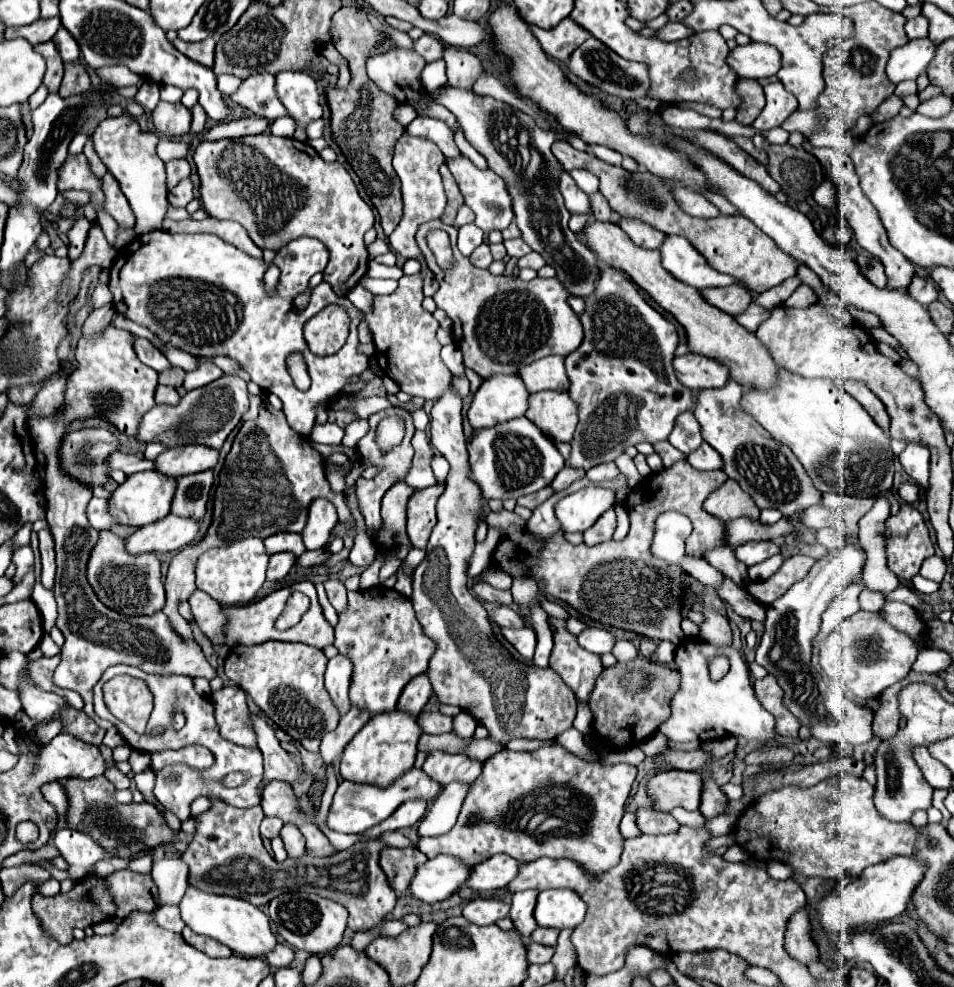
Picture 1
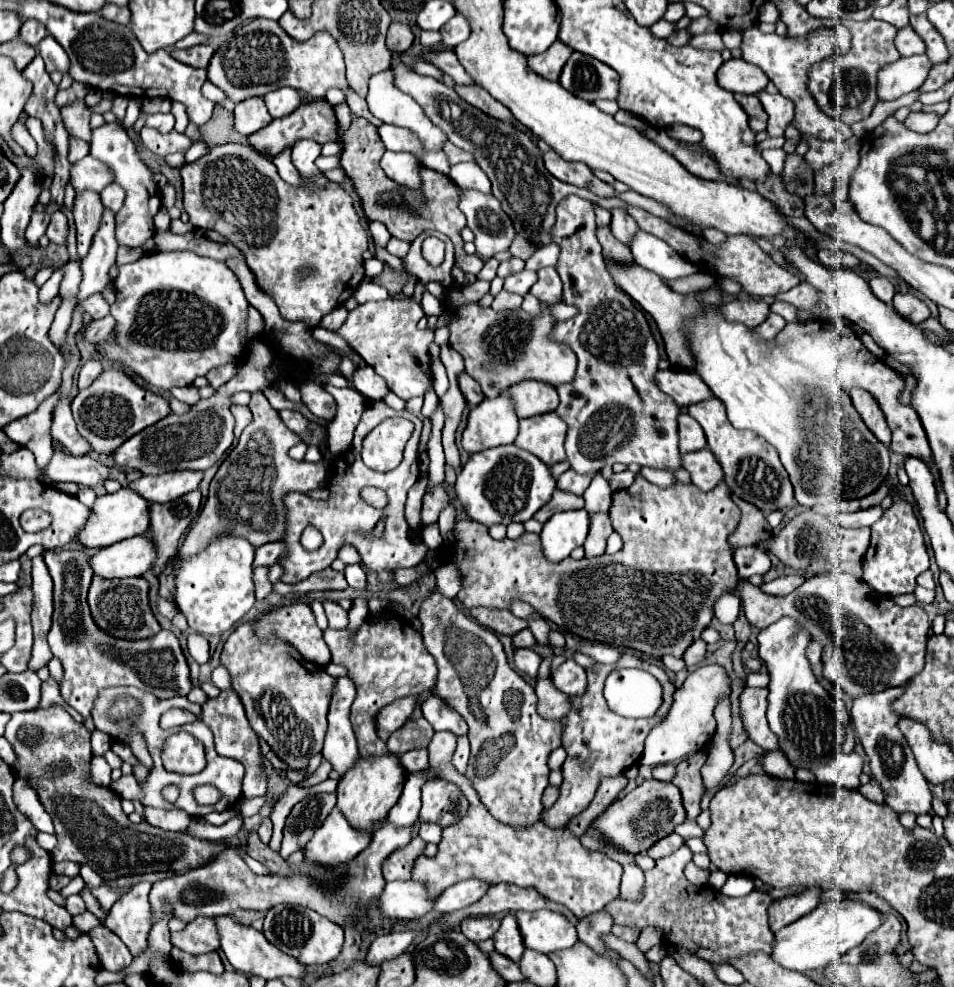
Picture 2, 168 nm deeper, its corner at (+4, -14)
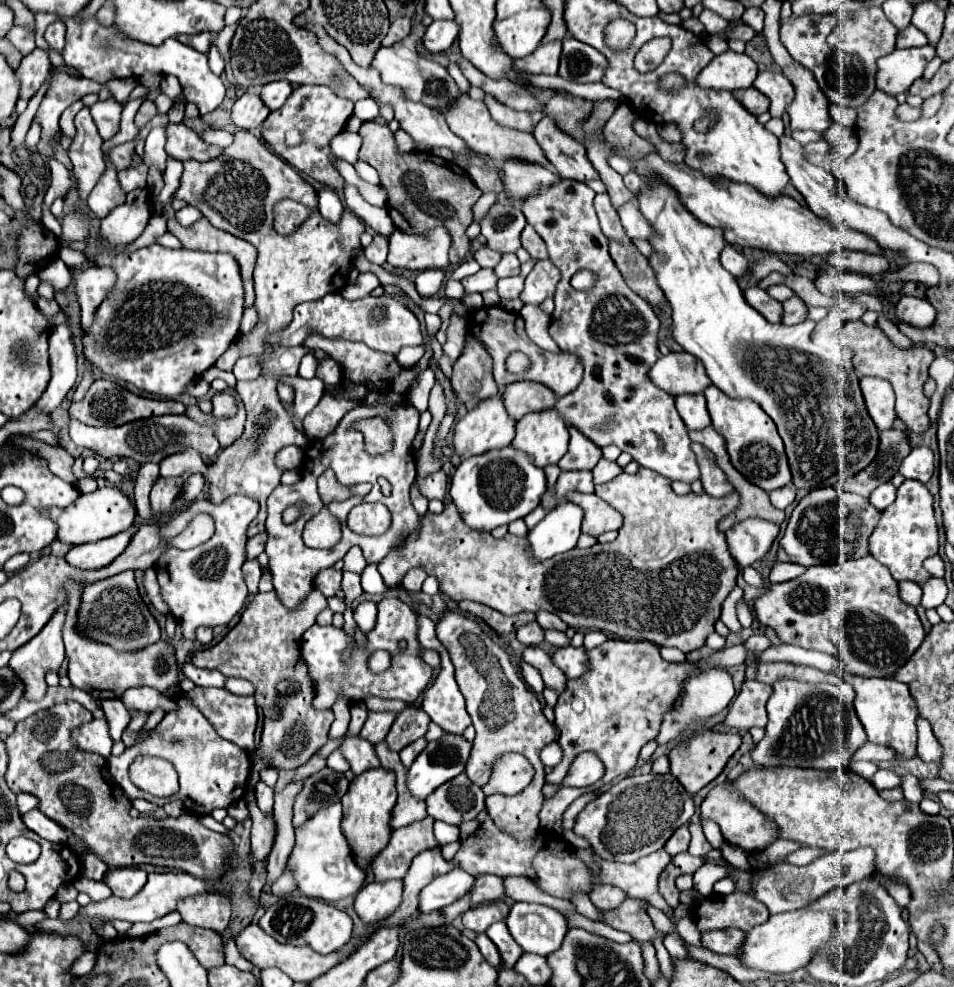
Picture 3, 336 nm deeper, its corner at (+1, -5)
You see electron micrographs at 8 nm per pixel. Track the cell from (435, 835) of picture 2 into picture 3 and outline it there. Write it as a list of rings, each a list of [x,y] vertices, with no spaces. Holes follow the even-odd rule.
[[[435,821],[433,829],[435,829],[435,837],[437,837],[439,845],[453,843],[453,841],[459,839],[459,829],[457,829],[457,827],[451,827],[451,825],[443,823],[443,821]]]

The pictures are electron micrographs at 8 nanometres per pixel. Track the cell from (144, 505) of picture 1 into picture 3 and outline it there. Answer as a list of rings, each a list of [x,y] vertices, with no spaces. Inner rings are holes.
[[[101,487],[93,493],[79,495],[79,499],[69,507],[49,509],[49,517],[59,527],[57,539],[61,539],[65,543],[81,545],[81,543],[101,541],[105,537],[113,537],[113,535],[129,529],[137,517],[137,509],[135,509],[135,503],[131,501],[131,497],[125,495],[119,487]]]

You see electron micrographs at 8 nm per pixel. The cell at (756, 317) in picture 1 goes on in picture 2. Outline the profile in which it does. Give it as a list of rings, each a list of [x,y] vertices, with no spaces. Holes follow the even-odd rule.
[[[770,314],[758,328],[754,328],[754,332],[758,332],[762,338],[766,338],[766,340],[772,340],[772,338],[776,338],[776,334],[782,330],[786,326],[786,320],[782,318],[782,316],[778,316],[778,314]]]

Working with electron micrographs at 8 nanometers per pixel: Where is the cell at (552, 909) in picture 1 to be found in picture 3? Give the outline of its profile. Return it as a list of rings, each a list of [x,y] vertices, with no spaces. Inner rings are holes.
[[[513,903],[507,917],[507,927],[513,939],[527,953],[547,957],[563,943],[569,931],[567,917],[547,905],[539,903]]]

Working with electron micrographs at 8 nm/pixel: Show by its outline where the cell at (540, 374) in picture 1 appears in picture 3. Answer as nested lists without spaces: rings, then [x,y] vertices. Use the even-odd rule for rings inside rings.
[[[519,381],[519,383],[511,383],[505,387],[503,399],[505,399],[507,413],[511,413],[515,421],[519,421],[525,413],[551,409],[557,401],[557,395],[543,383]]]

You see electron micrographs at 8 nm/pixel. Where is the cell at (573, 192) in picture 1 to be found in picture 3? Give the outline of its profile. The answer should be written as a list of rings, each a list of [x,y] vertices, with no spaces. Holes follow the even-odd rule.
[[[561,179],[561,183],[553,185],[553,189],[543,189],[543,193],[537,193],[535,197],[529,197],[523,203],[527,223],[531,223],[535,231],[543,237],[549,249],[549,259],[561,271],[561,281],[555,291],[555,311],[551,315],[553,321],[549,325],[549,335],[561,351],[575,353],[585,367],[583,381],[579,383],[579,387],[569,395],[557,399],[555,409],[571,427],[581,431],[597,447],[603,449],[607,445],[617,445],[621,451],[629,453],[641,467],[653,469],[667,479],[681,479],[693,483],[699,477],[699,467],[695,453],[691,451],[691,439],[687,435],[683,419],[675,409],[675,397],[663,393],[663,389],[659,389],[649,379],[649,367],[661,355],[657,349],[659,319],[653,313],[651,305],[627,287],[619,269],[609,257],[607,237],[599,229],[599,219],[593,209],[593,197],[595,191],[589,189],[585,183]],[[579,269],[589,269],[599,277],[597,285],[589,293],[579,293],[569,285],[569,279]]]

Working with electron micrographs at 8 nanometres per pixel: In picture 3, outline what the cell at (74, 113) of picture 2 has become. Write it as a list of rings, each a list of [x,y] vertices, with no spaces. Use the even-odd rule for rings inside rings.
[[[83,107],[83,111],[75,117],[77,137],[73,139],[69,147],[69,159],[73,163],[73,177],[77,181],[77,193],[81,205],[87,205],[87,197],[101,179],[105,171],[103,161],[103,139],[97,133],[97,127],[93,123],[93,117],[89,113],[89,107]]]

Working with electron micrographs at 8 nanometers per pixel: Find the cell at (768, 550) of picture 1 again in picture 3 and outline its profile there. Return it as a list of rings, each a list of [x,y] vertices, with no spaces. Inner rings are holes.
[[[743,521],[743,525],[737,525],[727,535],[729,551],[739,563],[739,567],[749,567],[755,561],[761,561],[763,555],[771,549],[773,541],[779,535],[779,527],[771,525],[769,521]]]

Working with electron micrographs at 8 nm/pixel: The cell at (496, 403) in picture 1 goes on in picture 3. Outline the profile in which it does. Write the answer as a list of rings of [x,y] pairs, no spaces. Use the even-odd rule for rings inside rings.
[[[497,393],[489,399],[479,401],[475,409],[471,409],[463,419],[457,421],[455,433],[453,433],[453,447],[461,459],[467,459],[471,455],[481,455],[491,449],[501,449],[509,445],[515,437],[515,419],[509,417],[505,405],[503,405],[503,395]]]

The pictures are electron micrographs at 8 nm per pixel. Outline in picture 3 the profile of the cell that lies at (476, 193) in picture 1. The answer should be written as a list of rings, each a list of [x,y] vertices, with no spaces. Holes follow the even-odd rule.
[[[497,201],[491,205],[489,213],[479,221],[481,235],[487,239],[487,247],[499,253],[515,253],[521,243],[519,235],[527,225],[525,215],[507,201]]]

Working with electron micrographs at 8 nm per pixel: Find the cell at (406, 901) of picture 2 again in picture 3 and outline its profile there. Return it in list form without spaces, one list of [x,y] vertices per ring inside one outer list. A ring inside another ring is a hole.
[[[391,879],[391,881],[373,881],[367,883],[355,899],[355,911],[365,923],[383,921],[391,917],[403,901],[403,881]]]

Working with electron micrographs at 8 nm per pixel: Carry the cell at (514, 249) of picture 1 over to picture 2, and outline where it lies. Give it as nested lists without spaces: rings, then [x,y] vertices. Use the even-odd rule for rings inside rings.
[[[512,258],[512,260],[508,260],[508,262],[500,262],[500,266],[498,266],[498,276],[500,276],[500,278],[506,278],[506,276],[516,274],[516,272],[522,272],[522,270],[524,270],[524,260]]]

